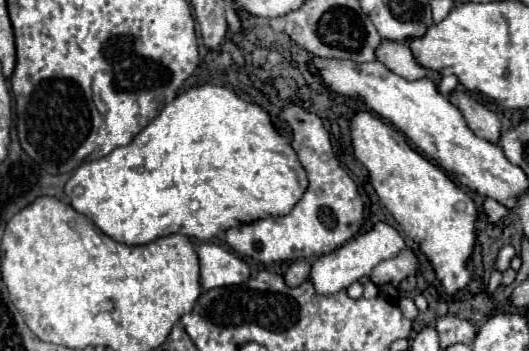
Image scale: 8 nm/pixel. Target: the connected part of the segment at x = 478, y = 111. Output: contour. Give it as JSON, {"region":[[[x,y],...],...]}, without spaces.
{"region":[[[452,90],[448,98],[462,112],[468,128],[476,136],[480,136],[488,142],[494,142],[494,144],[498,142],[498,138],[500,138],[500,120],[488,106],[484,106],[482,102],[474,100],[470,94],[460,92],[460,90]]]}

